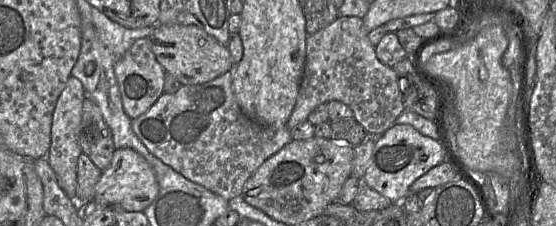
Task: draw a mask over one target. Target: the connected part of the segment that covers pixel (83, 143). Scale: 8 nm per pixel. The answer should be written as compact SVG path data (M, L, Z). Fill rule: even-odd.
M86 97L83 103L79 144L82 153L101 171L109 167L116 151L113 135L104 121L100 108L89 97Z

